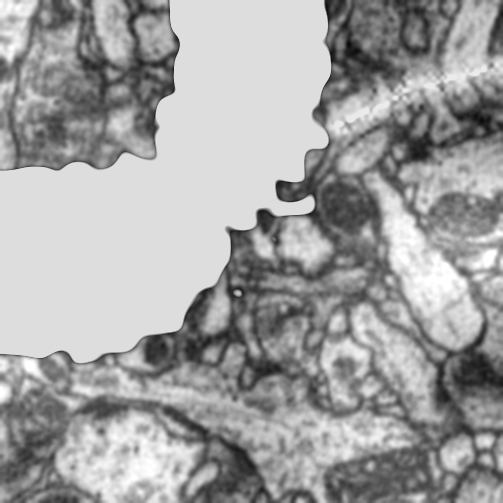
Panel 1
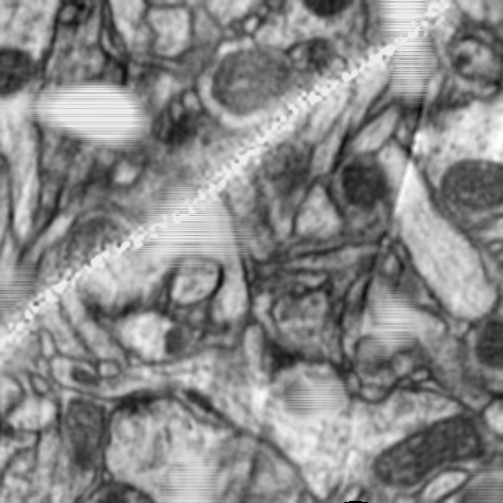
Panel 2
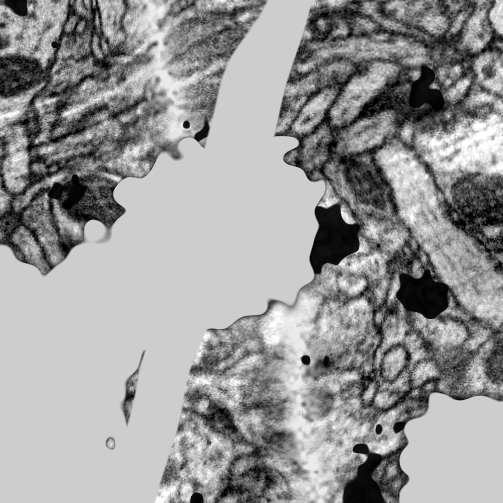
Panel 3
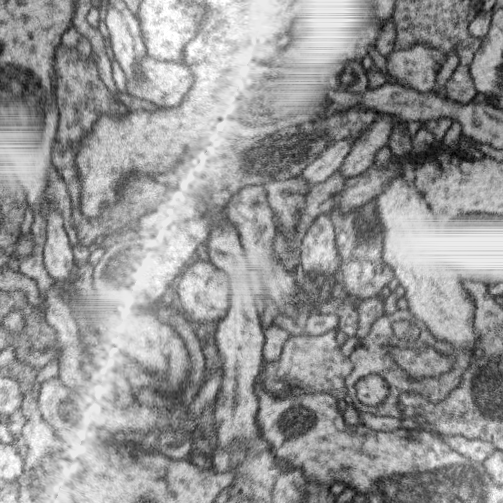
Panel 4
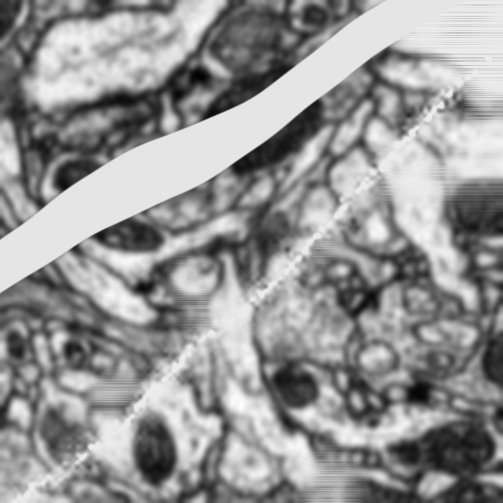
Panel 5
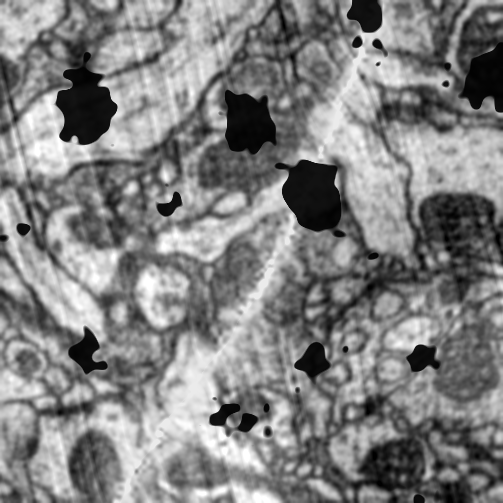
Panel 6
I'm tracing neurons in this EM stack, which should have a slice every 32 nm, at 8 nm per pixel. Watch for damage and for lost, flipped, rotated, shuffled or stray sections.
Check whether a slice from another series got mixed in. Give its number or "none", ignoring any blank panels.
none

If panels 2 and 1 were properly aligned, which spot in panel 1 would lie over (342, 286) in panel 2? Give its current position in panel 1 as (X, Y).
(326, 309)

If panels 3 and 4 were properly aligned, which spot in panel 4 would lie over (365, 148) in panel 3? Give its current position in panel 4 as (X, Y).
(375, 193)

